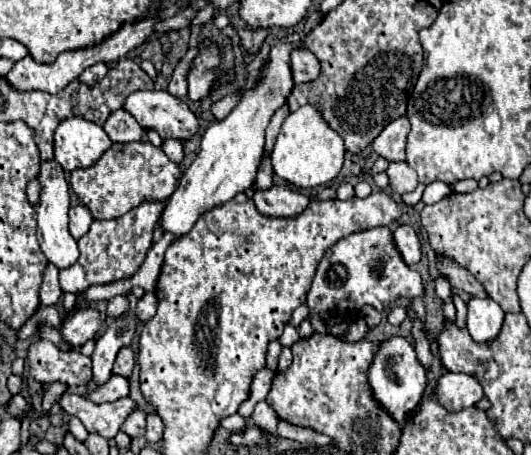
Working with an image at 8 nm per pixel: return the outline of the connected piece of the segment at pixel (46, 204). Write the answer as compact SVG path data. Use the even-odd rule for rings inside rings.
M56 159L52 161L40 161L40 173L38 181L42 185L40 191L40 203L36 207L36 221L38 221L38 241L40 247L50 263L54 263L58 269L66 269L68 265L74 265L78 261L78 245L76 239L68 233L68 209L70 209L70 193L68 193L68 181L64 175L64 169Z

